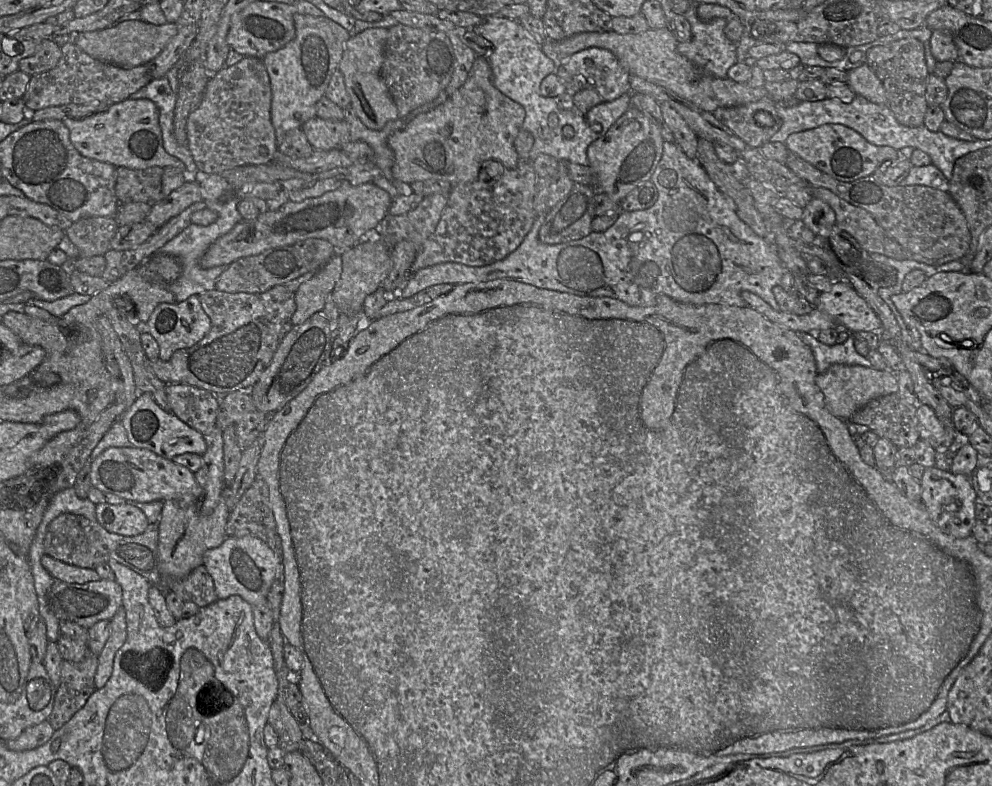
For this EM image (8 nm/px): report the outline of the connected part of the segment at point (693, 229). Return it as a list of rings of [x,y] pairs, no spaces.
[[[664,141],[662,157],[650,181],[658,191],[657,201],[645,210],[619,211],[616,221],[604,232],[559,244],[546,244],[539,240],[539,229],[547,209],[537,215],[521,244],[505,258],[484,266],[468,266],[457,262],[444,262],[411,274],[397,295],[410,298],[427,288],[442,284],[485,282],[508,278],[539,288],[568,292],[581,296],[617,298],[631,306],[651,306],[659,295],[693,305],[727,304],[744,307],[743,291],[761,297],[774,310],[780,311],[773,288],[779,286],[786,267],[778,255],[771,238],[757,235],[735,211],[733,203],[717,188],[697,159],[690,159],[675,141]]]

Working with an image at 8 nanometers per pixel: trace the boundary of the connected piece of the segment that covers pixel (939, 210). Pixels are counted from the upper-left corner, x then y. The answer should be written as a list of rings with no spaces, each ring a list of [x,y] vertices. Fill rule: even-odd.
[[[791,153],[785,165],[810,185],[826,188],[848,203],[868,211],[884,231],[901,245],[906,258],[940,266],[960,260],[969,250],[971,235],[966,218],[949,191],[925,185],[888,187],[872,176],[844,182]]]

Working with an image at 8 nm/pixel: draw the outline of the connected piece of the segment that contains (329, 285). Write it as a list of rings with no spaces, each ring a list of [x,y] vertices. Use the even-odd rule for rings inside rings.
[[[336,253],[300,285],[295,292],[296,310],[292,316],[293,326],[304,323],[324,308],[339,280],[341,270],[342,259],[339,253]]]

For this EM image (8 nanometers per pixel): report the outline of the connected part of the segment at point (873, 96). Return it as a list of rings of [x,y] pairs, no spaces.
[[[867,63],[848,71],[847,84],[856,95],[863,96],[873,103],[887,104],[885,88]]]

